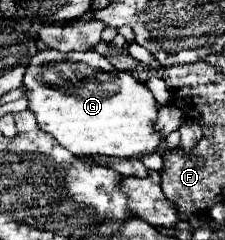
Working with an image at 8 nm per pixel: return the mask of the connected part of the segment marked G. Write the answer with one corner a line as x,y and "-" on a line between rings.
38,51
24,73
22,89
28,99
28,109
34,113
38,127
50,133
64,149
68,149
74,155
142,157
160,151
158,145
162,141
162,135
154,131
158,103
152,91
146,85
138,83
130,73
118,71
112,75
112,65
94,51

